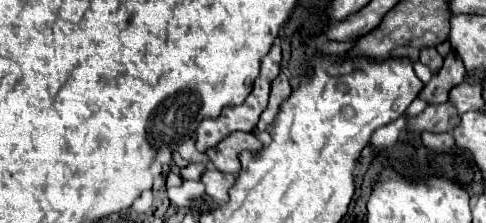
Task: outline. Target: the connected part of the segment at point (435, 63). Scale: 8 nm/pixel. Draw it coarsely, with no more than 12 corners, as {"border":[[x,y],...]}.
{"border":[[422,48],[420,62],[432,72],[442,68],[442,58],[436,48]]}

